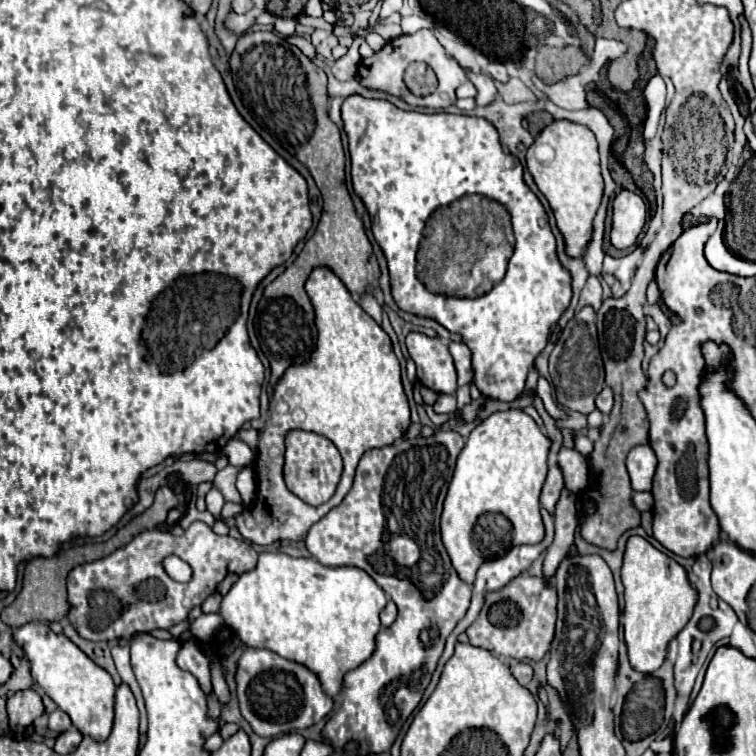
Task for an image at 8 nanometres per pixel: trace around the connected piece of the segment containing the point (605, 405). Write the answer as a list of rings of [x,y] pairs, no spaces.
[[[604,387],[600,391],[600,395],[596,397],[596,409],[600,409],[604,415],[610,413],[610,409],[612,409],[612,391],[610,391],[610,387]]]

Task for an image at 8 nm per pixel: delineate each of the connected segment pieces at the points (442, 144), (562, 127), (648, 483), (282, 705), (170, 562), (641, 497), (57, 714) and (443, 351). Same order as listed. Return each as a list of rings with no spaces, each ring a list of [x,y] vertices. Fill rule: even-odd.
[[[352,95],[342,105],[344,131],[348,133],[348,151],[352,161],[352,187],[356,195],[364,201],[372,217],[372,233],[382,247],[390,279],[392,297],[402,311],[436,319],[450,333],[460,333],[462,341],[472,351],[474,383],[482,395],[498,401],[514,401],[524,391],[524,381],[534,365],[536,355],[546,347],[550,327],[558,323],[562,313],[568,309],[572,299],[572,275],[562,267],[556,253],[556,239],[552,235],[548,215],[540,199],[524,183],[524,171],[520,161],[502,149],[496,129],[480,117],[468,115],[448,115],[448,113],[416,113],[400,111],[388,101],[366,99],[362,95]],[[464,195],[484,195],[508,209],[510,223],[514,229],[514,253],[508,261],[506,275],[488,293],[476,299],[468,297],[448,297],[430,291],[416,275],[416,253],[424,239],[424,227],[430,215],[458,201]]]
[[[554,121],[536,137],[534,145],[526,153],[526,163],[538,189],[554,211],[556,223],[566,241],[566,253],[572,257],[584,255],[592,233],[592,219],[600,207],[604,189],[596,137],[582,125],[570,121]]]
[[[636,445],[626,459],[626,469],[632,479],[632,489],[634,491],[650,491],[652,489],[652,479],[656,473],[656,453],[652,451],[650,445]]]
[[[246,647],[238,659],[236,691],[242,717],[260,737],[278,737],[306,729],[332,711],[332,699],[324,693],[320,679],[306,665],[284,659],[270,649]]]
[[[170,555],[164,559],[164,569],[166,573],[174,579],[174,581],[180,581],[180,583],[186,583],[188,579],[192,579],[192,567],[188,567],[188,563],[184,563],[182,559]]]
[[[634,493],[632,501],[634,501],[634,505],[636,505],[638,511],[650,511],[652,503],[654,503],[654,499],[652,499],[650,493]]]
[[[56,709],[56,711],[52,711],[50,717],[48,717],[48,727],[50,727],[52,731],[62,733],[62,731],[68,731],[68,729],[72,727],[72,723],[70,723],[70,717],[68,717],[62,709]]]
[[[408,333],[406,347],[416,363],[418,381],[436,393],[456,393],[456,369],[448,345],[440,337]]]

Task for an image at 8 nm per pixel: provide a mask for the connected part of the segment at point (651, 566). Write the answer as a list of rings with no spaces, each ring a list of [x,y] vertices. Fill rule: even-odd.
[[[630,537],[622,565],[624,583],[624,641],[632,669],[652,675],[666,659],[668,643],[688,623],[696,605],[696,589],[688,583],[684,567],[652,547],[642,537]]]

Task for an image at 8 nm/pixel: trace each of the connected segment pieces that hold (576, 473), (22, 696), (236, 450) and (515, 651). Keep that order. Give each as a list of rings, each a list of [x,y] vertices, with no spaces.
[[[562,447],[558,453],[558,465],[564,475],[564,483],[570,491],[578,493],[588,485],[588,461],[572,447]]]
[[[32,689],[16,691],[12,697],[8,697],[6,709],[8,709],[10,723],[12,723],[12,725],[22,725],[22,727],[32,725],[34,719],[38,719],[40,715],[44,715],[42,699],[40,699],[40,695],[38,695],[36,691],[32,691]]]
[[[230,439],[224,447],[224,453],[226,453],[230,465],[240,465],[240,467],[250,465],[250,461],[254,457],[252,449],[244,441],[238,441],[238,439]]]
[[[528,573],[512,579],[504,589],[490,593],[478,619],[466,629],[470,645],[482,647],[492,655],[540,661],[552,643],[556,623],[556,591],[544,577],[532,577]]]

